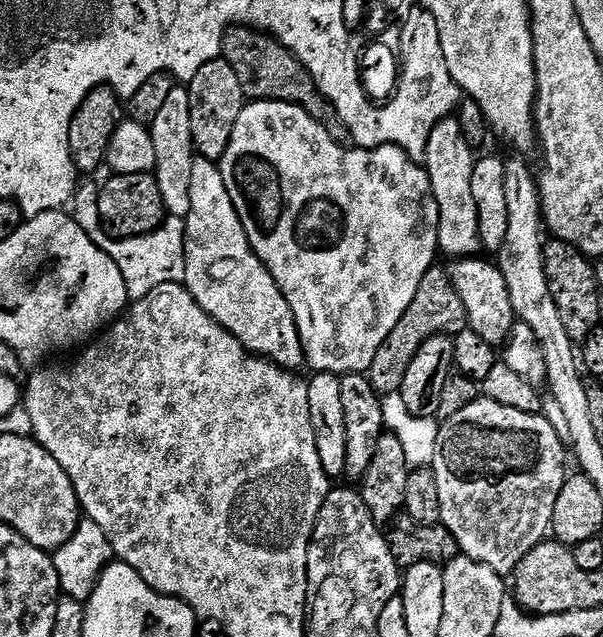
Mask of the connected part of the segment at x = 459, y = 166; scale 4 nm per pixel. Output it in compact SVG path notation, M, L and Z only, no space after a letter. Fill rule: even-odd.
M443 118L434 125L429 136L424 167L432 183L433 195L440 207L439 250L446 256L461 259L479 254L482 237L479 235L479 207L472 194L475 150L466 141L459 118Z

